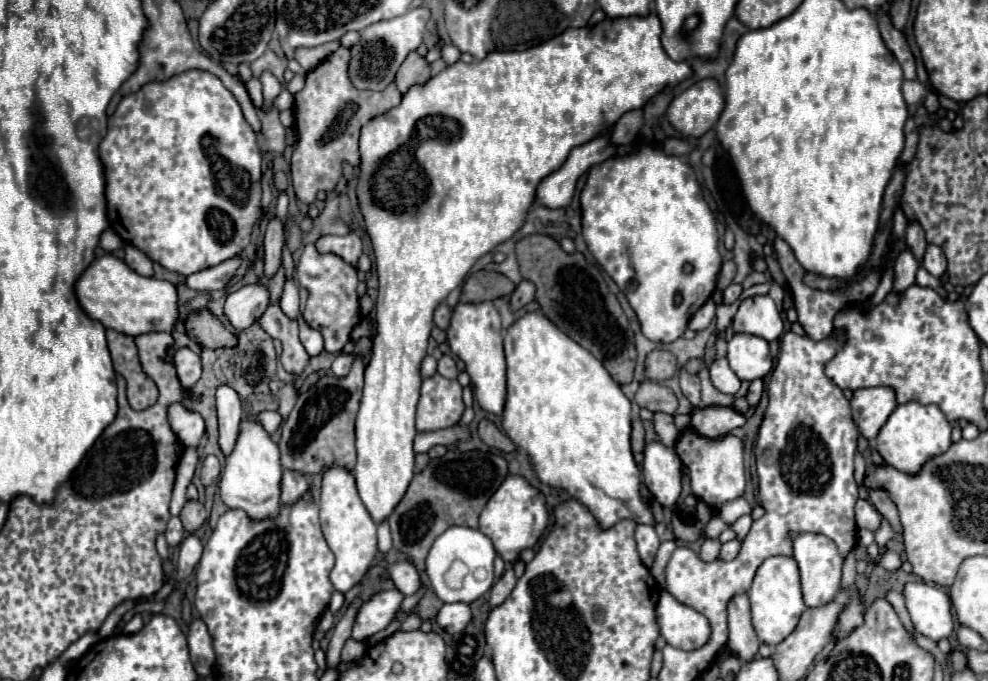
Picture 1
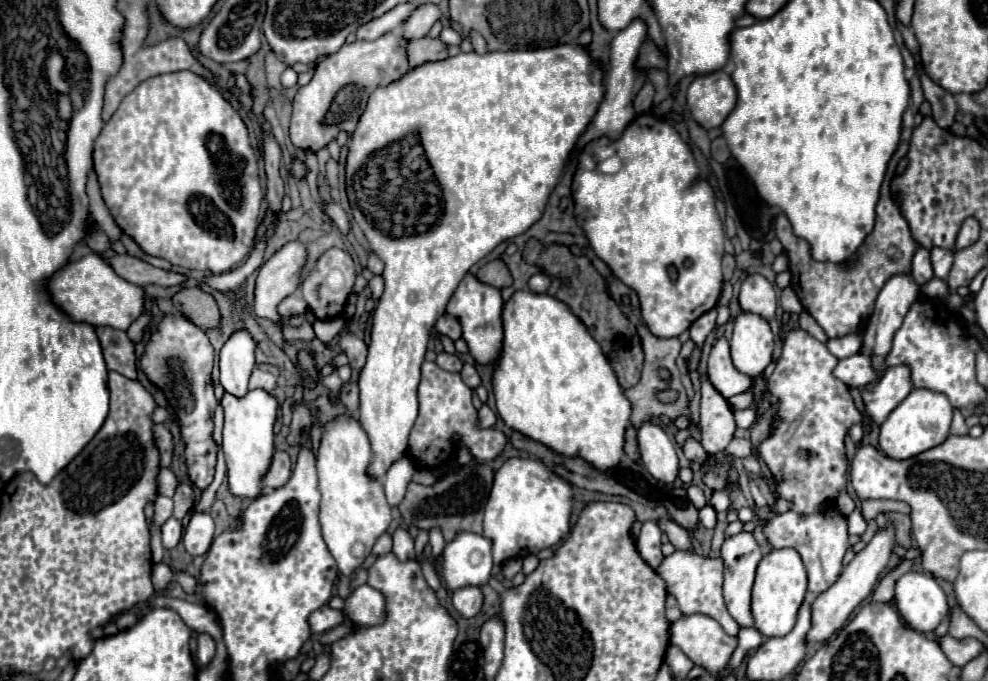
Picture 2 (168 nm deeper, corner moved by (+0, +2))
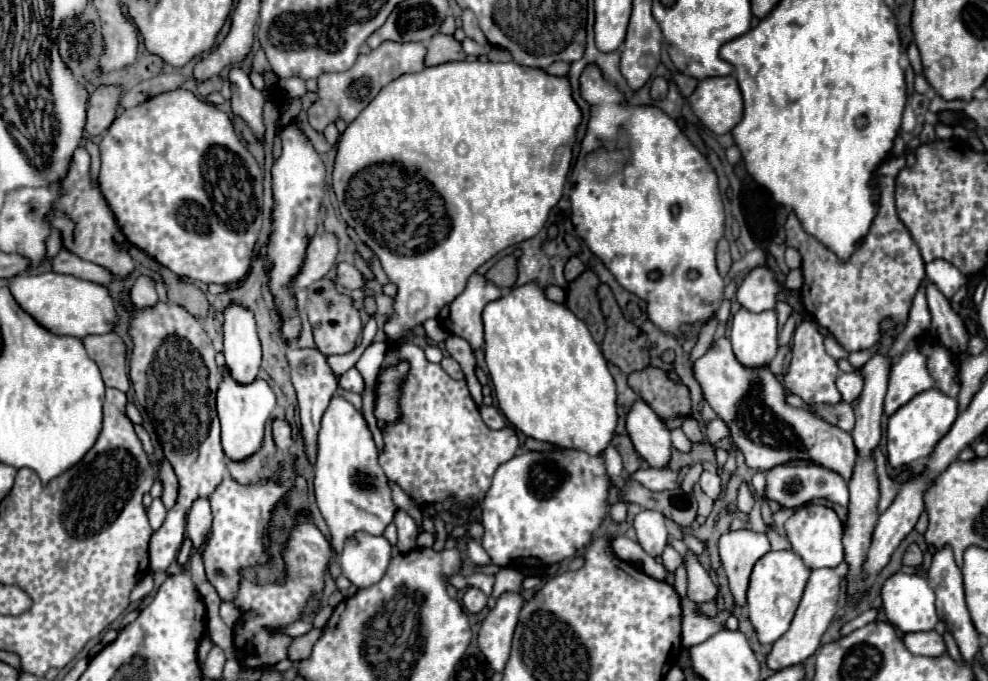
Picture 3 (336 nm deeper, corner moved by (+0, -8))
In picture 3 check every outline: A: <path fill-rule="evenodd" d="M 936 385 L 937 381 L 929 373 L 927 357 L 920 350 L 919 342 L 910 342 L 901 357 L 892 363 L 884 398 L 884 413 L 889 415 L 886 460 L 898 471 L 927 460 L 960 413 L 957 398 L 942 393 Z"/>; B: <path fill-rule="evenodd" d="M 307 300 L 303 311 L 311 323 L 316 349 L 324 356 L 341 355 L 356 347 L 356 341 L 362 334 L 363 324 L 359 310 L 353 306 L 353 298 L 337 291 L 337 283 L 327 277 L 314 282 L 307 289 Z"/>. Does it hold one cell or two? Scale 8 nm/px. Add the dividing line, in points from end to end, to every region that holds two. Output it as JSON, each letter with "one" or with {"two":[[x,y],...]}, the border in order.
{"A":{"two":[[935,387],[920,391],[889,415]]},"B":"one"}

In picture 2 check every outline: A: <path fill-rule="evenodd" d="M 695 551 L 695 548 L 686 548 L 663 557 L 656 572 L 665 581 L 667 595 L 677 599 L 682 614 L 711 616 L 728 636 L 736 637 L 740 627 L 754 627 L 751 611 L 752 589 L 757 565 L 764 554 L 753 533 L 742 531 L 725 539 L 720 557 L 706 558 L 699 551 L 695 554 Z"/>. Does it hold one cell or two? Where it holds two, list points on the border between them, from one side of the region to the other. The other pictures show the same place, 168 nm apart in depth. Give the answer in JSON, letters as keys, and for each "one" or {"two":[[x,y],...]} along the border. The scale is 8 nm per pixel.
{"A":{"two":[[720,556],[723,563],[722,595],[724,605],[730,616],[740,626]]}}

